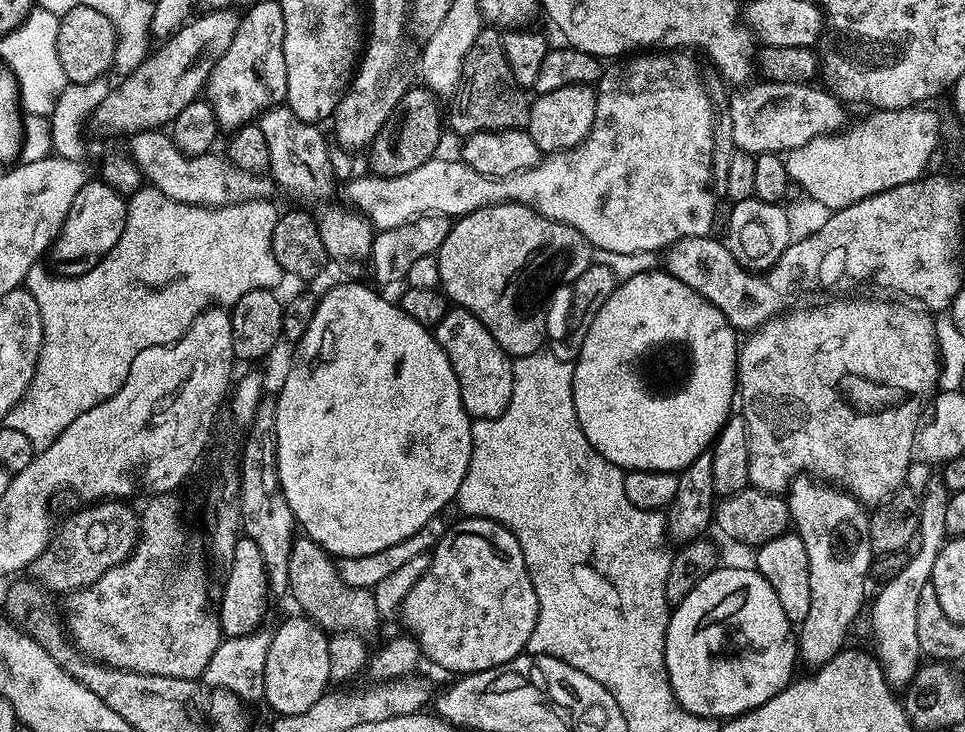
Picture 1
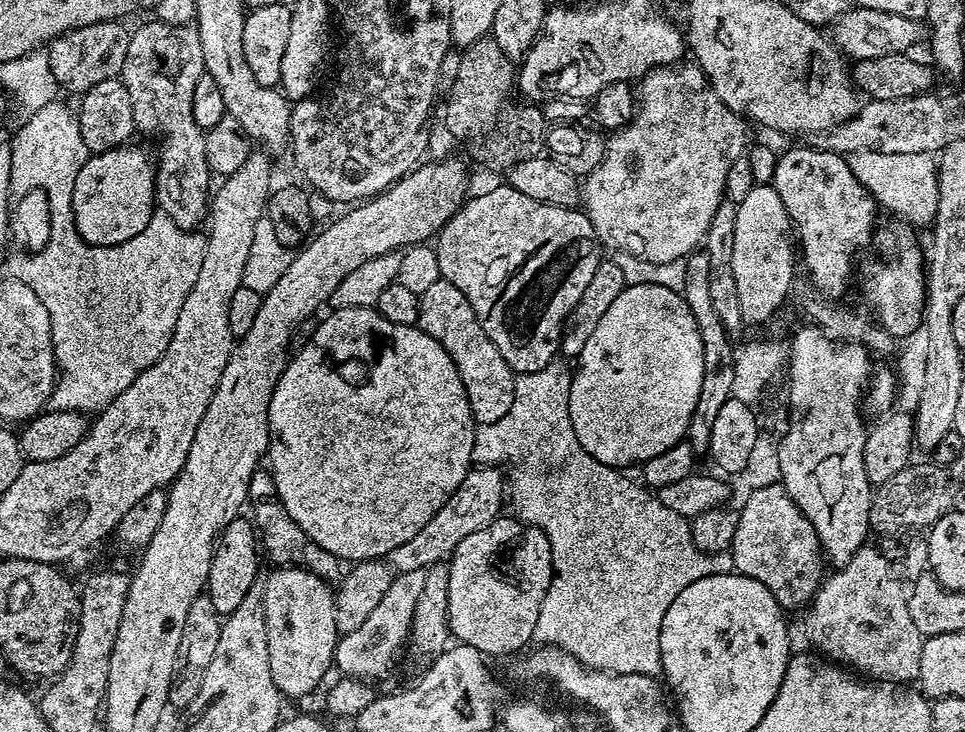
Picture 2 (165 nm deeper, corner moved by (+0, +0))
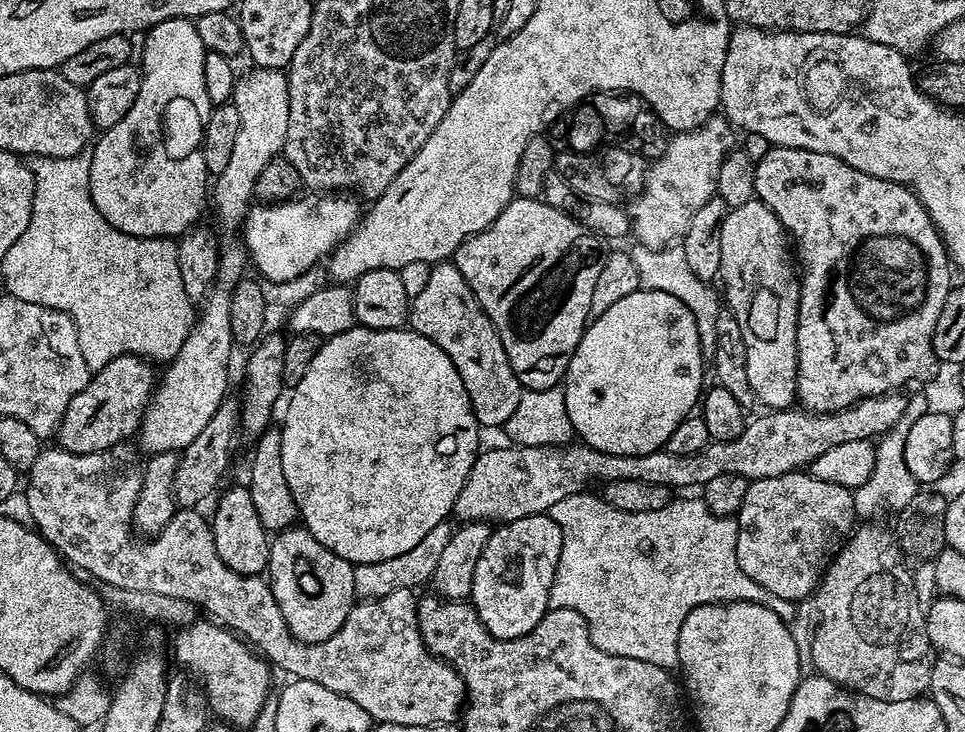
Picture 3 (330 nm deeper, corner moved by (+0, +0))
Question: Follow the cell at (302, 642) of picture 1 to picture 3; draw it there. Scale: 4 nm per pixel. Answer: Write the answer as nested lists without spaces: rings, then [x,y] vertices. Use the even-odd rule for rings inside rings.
[[[303,526],[286,528],[271,537],[266,579],[290,634],[304,644],[321,644],[330,638],[346,622],[358,600],[352,563],[326,550]]]

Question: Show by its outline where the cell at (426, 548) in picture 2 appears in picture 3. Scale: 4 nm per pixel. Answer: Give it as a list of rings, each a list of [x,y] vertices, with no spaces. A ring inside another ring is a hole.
[[[897,390],[894,392],[883,392],[880,396],[868,396],[864,400],[860,400],[857,404],[852,404],[849,408],[843,408],[837,412],[810,412],[807,410],[768,410],[760,416],[757,420],[749,419],[744,425],[742,434],[738,434],[738,438],[733,440],[712,440],[707,446],[700,451],[698,454],[670,454],[666,450],[659,452],[651,452],[650,454],[638,454],[637,456],[631,456],[630,454],[606,454],[605,452],[599,452],[593,448],[587,446],[579,446],[580,448],[572,448],[573,446],[507,446],[508,448],[492,448],[481,451],[476,457],[474,466],[470,470],[467,482],[462,486],[462,490],[458,494],[458,498],[454,502],[452,507],[451,515],[457,516],[457,521],[465,524],[473,524],[479,520],[485,522],[507,522],[510,520],[517,520],[518,518],[526,518],[527,516],[543,516],[551,513],[554,505],[558,502],[562,502],[562,498],[570,498],[571,496],[578,496],[581,492],[591,489],[591,484],[603,486],[610,482],[626,482],[627,480],[641,480],[642,482],[654,482],[654,486],[662,486],[669,490],[675,490],[675,488],[696,488],[699,489],[706,482],[710,482],[710,478],[718,478],[718,474],[742,474],[742,478],[746,478],[749,482],[753,480],[761,480],[762,478],[778,478],[782,474],[787,472],[794,472],[797,470],[807,469],[814,462],[814,458],[818,458],[818,454],[826,454],[826,450],[830,450],[830,446],[842,446],[842,442],[858,442],[859,440],[871,440],[875,441],[881,437],[884,433],[890,431],[892,427],[902,418],[903,411],[910,407],[910,401],[904,397],[903,391]]]

